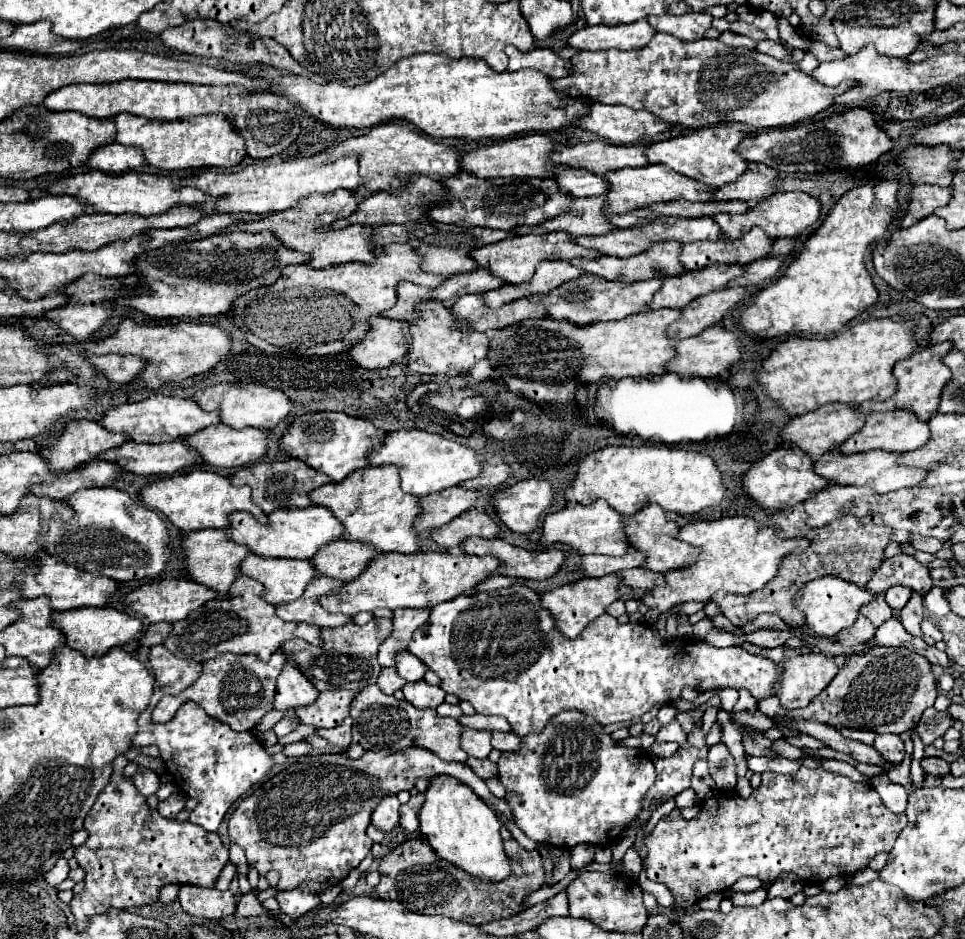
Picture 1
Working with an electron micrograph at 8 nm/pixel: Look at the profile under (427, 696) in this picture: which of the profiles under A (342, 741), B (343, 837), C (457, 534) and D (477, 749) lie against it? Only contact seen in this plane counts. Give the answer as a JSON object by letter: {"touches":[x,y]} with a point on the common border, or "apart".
{"A":"apart","B":"apart","C":"apart","D":"apart"}

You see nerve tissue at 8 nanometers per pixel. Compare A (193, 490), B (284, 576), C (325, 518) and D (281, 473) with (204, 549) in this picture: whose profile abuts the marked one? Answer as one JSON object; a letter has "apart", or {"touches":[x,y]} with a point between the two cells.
{"A":{"touches":[204,529]},"B":{"touches":[241,563]},"C":{"touches":[238,542]},"D":"apart"}

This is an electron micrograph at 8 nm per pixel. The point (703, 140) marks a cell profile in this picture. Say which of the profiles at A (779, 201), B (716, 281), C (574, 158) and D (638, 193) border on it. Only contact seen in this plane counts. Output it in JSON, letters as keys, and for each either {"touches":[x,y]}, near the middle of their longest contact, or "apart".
{"A":"apart","B":"apart","C":{"touches":[645,153]},"D":{"touches":[683,174]}}

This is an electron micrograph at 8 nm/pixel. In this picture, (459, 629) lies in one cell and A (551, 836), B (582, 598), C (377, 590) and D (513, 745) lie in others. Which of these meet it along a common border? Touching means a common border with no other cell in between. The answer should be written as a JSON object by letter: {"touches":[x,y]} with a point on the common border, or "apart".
{"A":{"touches":[562,711]},"B":{"touches":[557,624]},"C":{"touches":[453,598]},"D":{"touches":[516,734]}}

